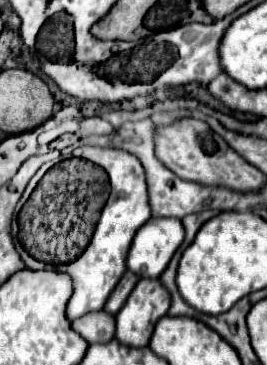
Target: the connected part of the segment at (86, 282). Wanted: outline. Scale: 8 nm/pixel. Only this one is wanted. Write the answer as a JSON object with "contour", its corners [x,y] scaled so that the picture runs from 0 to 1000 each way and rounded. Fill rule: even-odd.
{"contour":[[[303,400],[303,405],[273,411],[273,427],[326,433],[348,449],[371,449],[378,460],[393,460],[393,471],[408,477],[408,499],[416,499],[416,532],[408,532],[408,548],[378,581],[371,608],[363,608],[348,658],[318,679],[318,690],[296,701],[296,712],[281,712],[266,723],[206,729],[213,740],[251,745],[273,762],[281,795],[273,795],[273,811],[251,833],[251,871],[258,877],[281,877],[281,871],[311,866],[318,855],[378,849],[393,838],[393,822],[408,816],[408,805],[438,784],[446,762],[476,740],[468,712],[476,712],[476,690],[483,690],[506,636],[566,597],[551,504],[543,504],[543,466],[498,422],[483,422],[468,411],[438,411],[438,405]]]}

